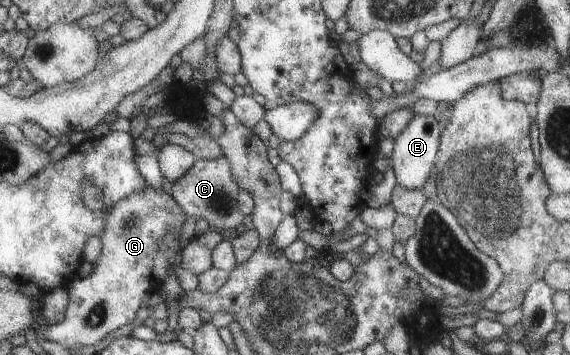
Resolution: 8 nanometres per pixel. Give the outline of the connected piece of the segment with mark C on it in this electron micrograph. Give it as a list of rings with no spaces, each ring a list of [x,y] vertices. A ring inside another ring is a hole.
[[[223,154],[217,160],[212,161],[196,159],[187,174],[171,182],[170,195],[185,211],[187,217],[205,218],[210,228],[220,231],[233,230],[242,224],[244,214],[238,209],[237,202],[240,192],[240,186],[232,176],[230,160]]]

